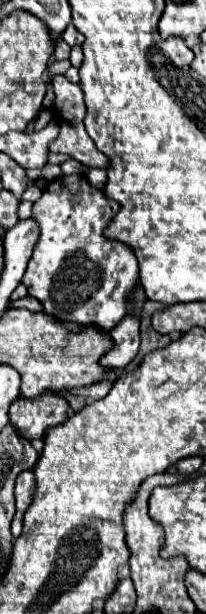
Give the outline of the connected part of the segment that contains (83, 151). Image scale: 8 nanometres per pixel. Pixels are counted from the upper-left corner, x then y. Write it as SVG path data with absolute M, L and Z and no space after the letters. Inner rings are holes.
M64 75L52 77L52 87L54 87L54 95L56 95L52 109L54 109L56 121L58 121L58 125L60 125L60 133L58 133L58 137L50 143L48 151L50 151L50 153L66 153L68 157L72 157L72 159L76 159L76 161L80 161L80 163L84 163L84 165L88 165L88 167L108 169L108 167L110 167L110 159L108 159L104 153L100 153L100 151L96 149L96 145L92 143L92 139L90 139L88 133L86 133L86 127L84 127L86 107L84 107L84 99L82 99L84 95L82 95L82 91L80 91L74 83L70 83Z

